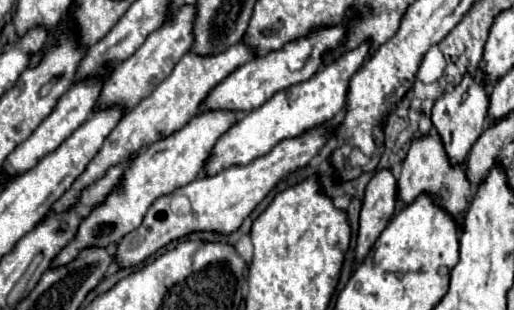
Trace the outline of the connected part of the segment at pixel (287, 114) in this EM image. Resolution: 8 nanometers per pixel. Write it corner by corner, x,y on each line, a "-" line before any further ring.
362,43
360,47
342,53
340,57
332,59
322,69
318,69
308,81
288,87
286,91
278,91
262,107
258,107
250,113
242,113
238,117
238,121
212,147
210,155
204,161
204,173
210,177
232,165
248,165
250,161
272,151
274,145
280,143
282,139
298,137
314,127
320,127
322,123
330,121
330,119
334,119
344,109
348,81
368,59
368,49
370,49
370,45

